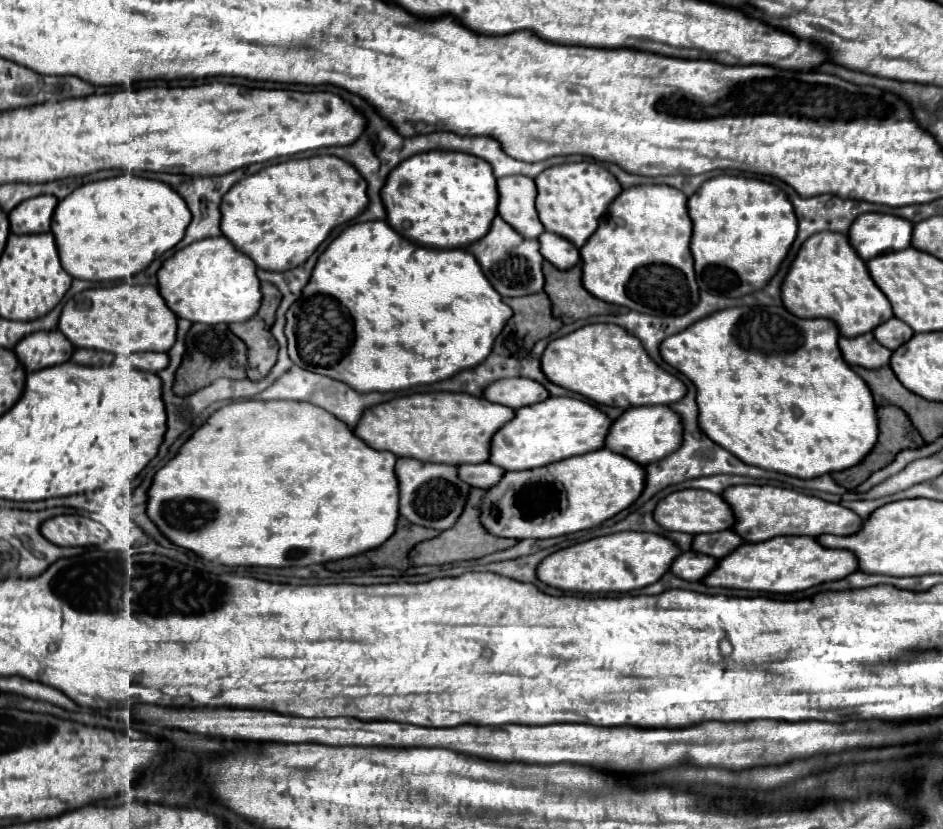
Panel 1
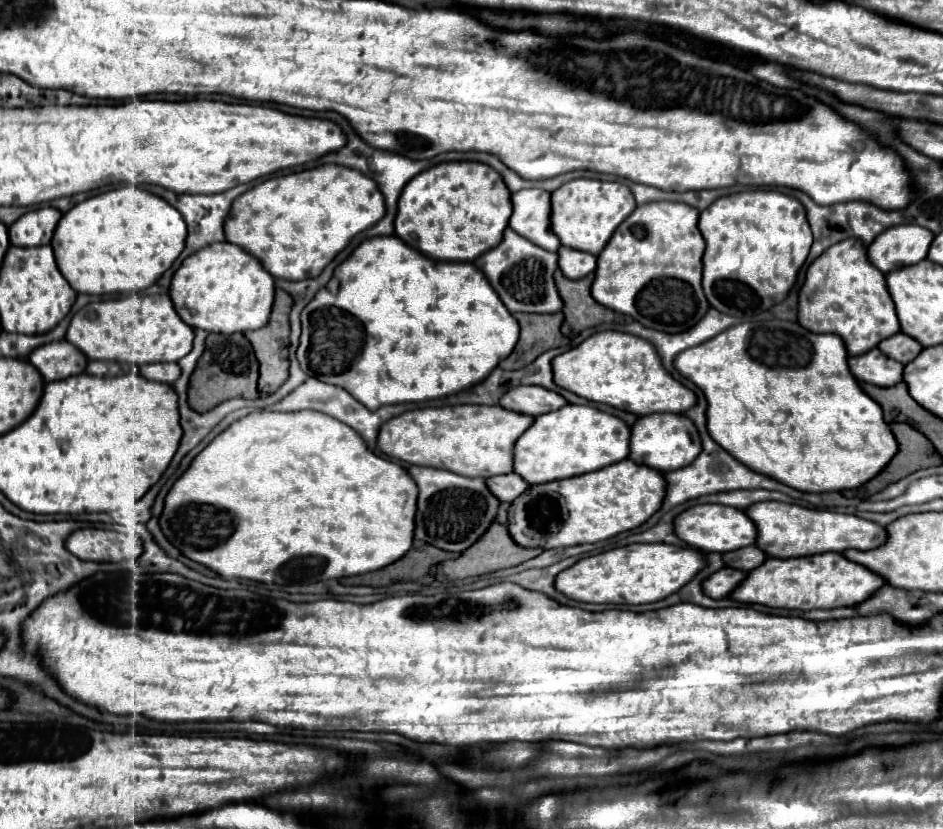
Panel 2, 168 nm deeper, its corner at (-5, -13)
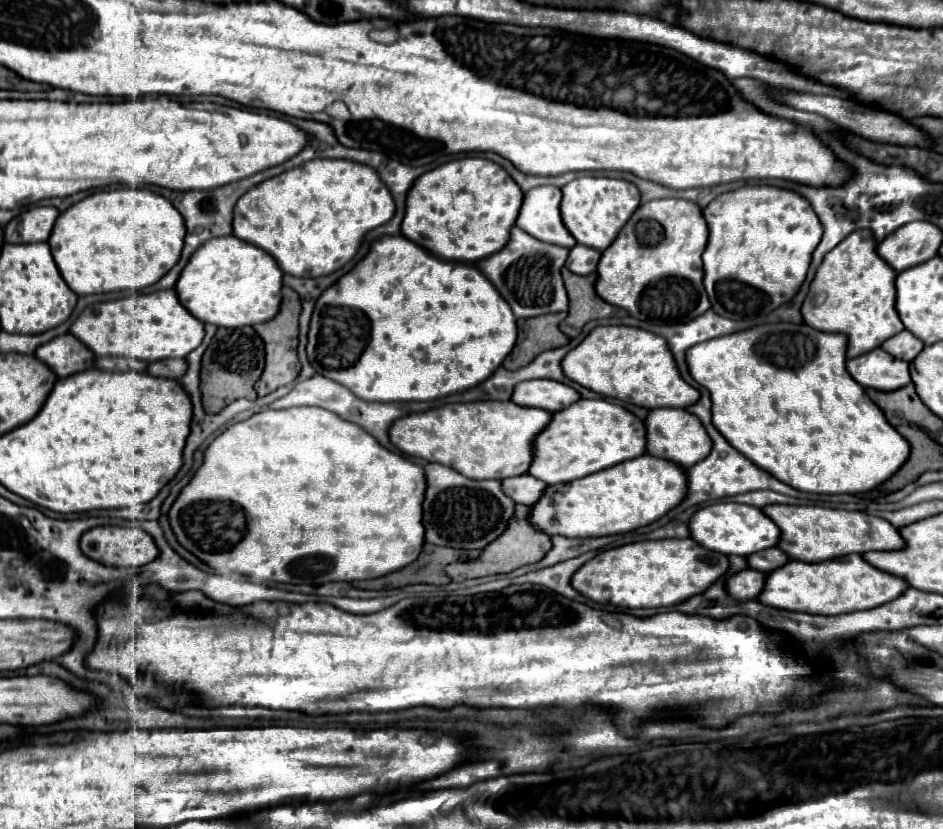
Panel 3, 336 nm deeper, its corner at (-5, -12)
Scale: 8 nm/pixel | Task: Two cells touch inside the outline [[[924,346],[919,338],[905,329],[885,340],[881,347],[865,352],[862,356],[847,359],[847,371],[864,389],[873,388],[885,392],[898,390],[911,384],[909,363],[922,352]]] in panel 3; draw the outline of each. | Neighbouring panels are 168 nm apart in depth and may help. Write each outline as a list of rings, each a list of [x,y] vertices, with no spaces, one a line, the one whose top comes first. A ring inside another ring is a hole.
[[[906,329],[891,336],[881,345],[883,350],[891,354],[891,356],[895,356],[898,360],[905,360],[907,363],[912,362],[922,352],[924,346],[925,344],[919,338],[916,338],[914,334]]]
[[[882,347],[847,359],[846,367],[850,376],[864,389],[890,392],[911,384],[909,363],[891,356]]]

